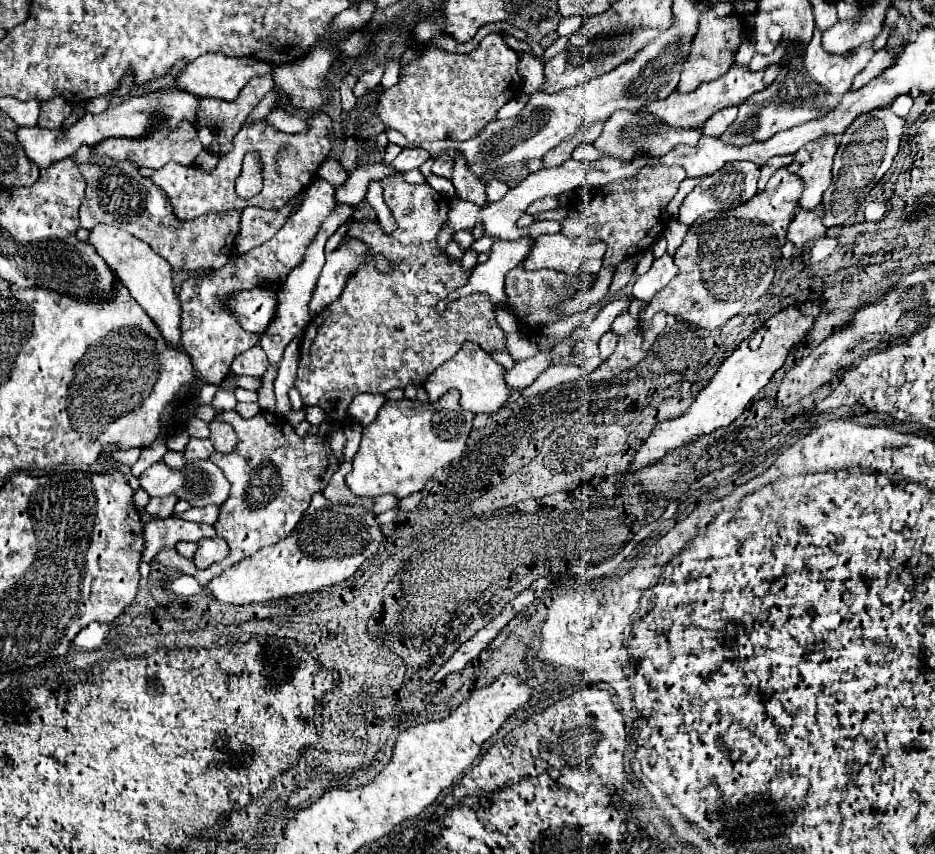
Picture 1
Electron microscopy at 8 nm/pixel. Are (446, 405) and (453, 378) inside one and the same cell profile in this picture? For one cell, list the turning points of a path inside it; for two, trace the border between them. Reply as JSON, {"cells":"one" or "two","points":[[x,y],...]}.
{"cells":"two","points":[[429,400],[434,403],[444,393],[455,389],[459,394],[459,402],[462,409],[475,414]]}

